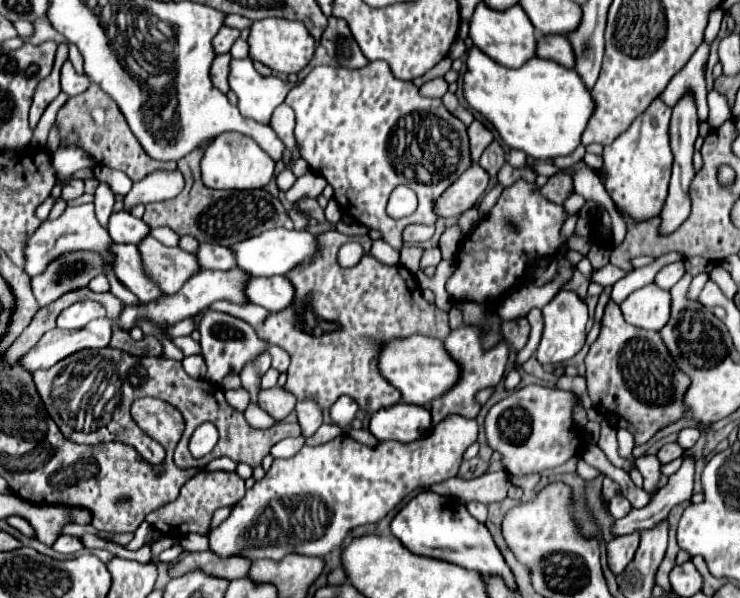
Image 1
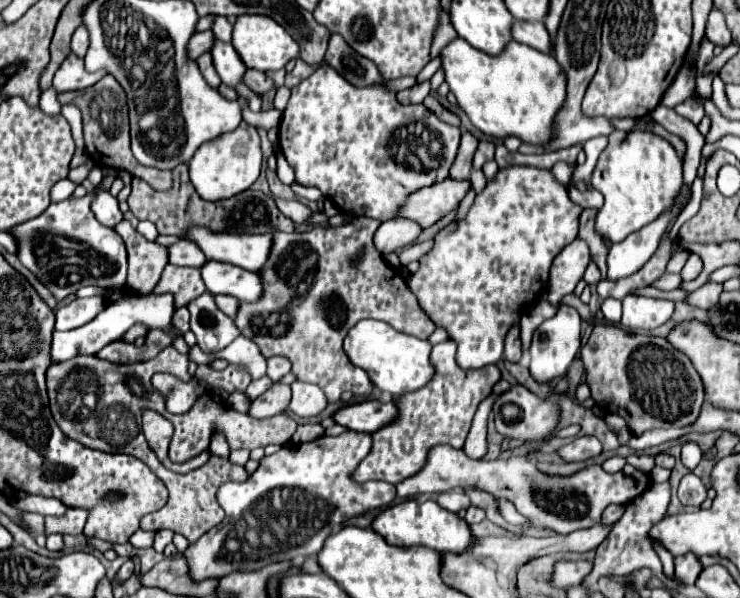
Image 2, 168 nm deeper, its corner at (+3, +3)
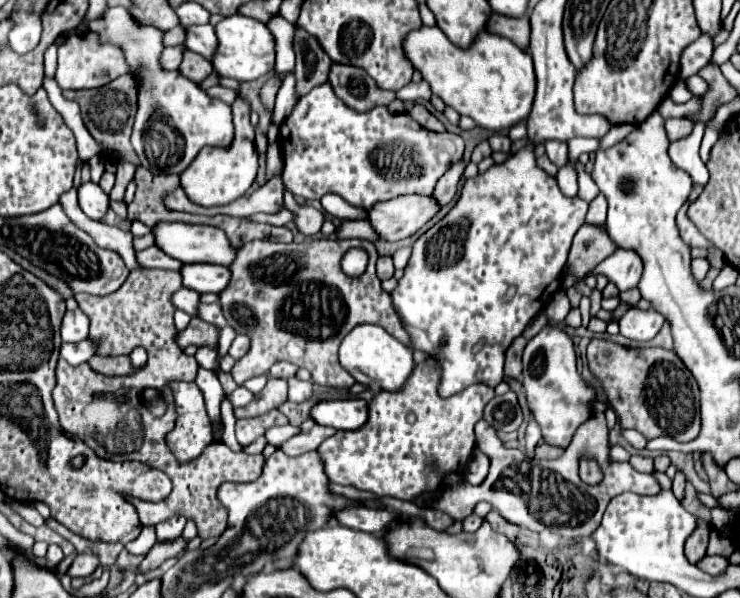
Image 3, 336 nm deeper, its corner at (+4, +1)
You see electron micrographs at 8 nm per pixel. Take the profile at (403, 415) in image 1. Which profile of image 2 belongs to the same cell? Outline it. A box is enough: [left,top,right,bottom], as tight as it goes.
[333,399,397,433]

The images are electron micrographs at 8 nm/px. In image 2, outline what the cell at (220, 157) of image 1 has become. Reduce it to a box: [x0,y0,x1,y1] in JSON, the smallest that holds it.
[189,121,261,201]

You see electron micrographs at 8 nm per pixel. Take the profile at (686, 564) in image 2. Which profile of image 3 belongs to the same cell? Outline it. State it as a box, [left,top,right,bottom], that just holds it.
[686,521,710,565]

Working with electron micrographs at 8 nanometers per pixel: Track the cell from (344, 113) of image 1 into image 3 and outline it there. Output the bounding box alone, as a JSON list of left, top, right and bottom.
[278,81,464,211]

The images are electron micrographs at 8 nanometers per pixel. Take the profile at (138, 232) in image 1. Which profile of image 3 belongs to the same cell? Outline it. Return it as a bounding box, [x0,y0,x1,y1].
[78,181,110,221]

